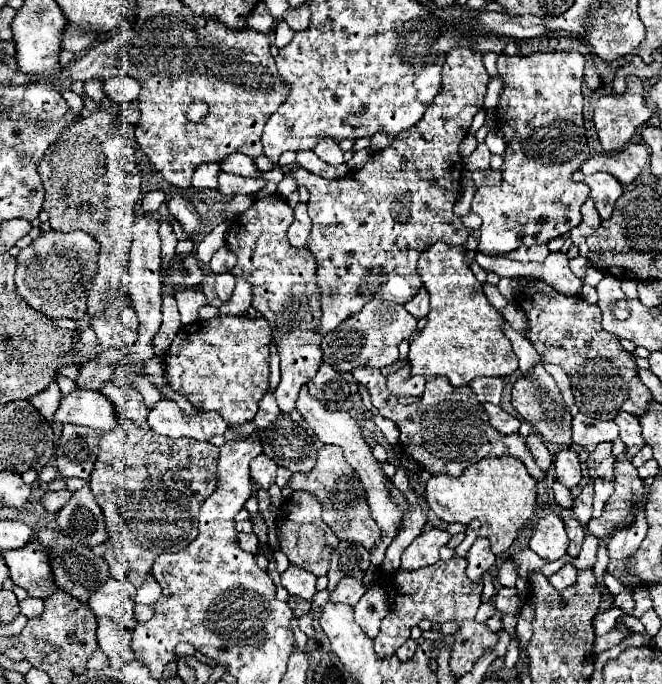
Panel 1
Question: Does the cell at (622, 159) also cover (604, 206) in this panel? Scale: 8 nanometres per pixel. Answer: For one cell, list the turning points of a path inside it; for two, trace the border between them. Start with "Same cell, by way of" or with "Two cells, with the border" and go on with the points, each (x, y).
Two cells, with the border (580, 169), (586, 175), (591, 175), (595, 172), (607, 172), (607, 174), (615, 176), (625, 186)

